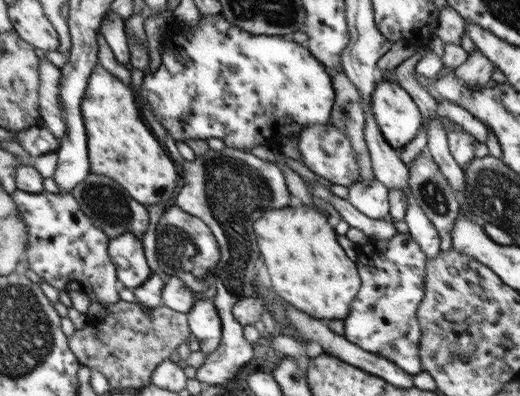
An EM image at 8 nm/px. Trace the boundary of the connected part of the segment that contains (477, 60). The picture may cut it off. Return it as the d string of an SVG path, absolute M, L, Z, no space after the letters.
M477 48L468 52L468 58L454 69L453 74L467 83L473 90L485 88L491 79L495 67L494 63Z

